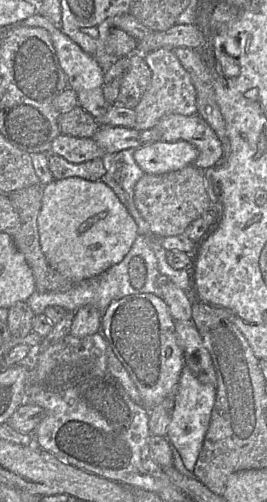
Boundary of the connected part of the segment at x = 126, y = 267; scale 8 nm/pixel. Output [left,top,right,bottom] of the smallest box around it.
[25,235,163,316]

